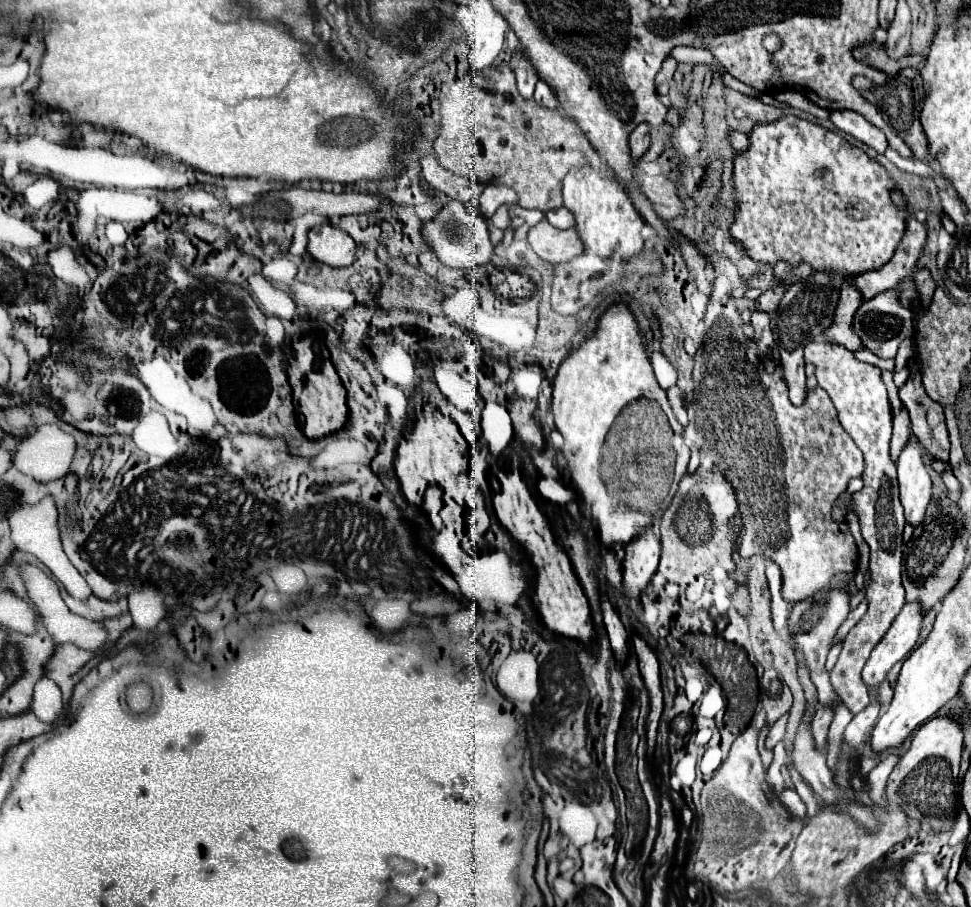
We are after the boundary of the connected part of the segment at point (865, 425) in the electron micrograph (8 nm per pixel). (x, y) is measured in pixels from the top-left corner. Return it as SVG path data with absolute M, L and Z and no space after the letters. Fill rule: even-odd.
M810 341L804 349L806 361L816 365L816 379L822 389L830 395L838 419L844 431L854 439L858 449L864 453L866 469L864 469L864 489L852 495L854 511L860 517L860 527L866 543L870 545L870 571L872 579L866 589L868 611L856 623L856 627L846 635L842 653L830 671L830 681L836 695L842 703L852 711L858 713L870 703L870 691L862 681L862 667L868 661L872 649L884 637L888 627L892 625L894 617L904 607L904 589L902 589L902 533L904 533L904 509L900 503L898 493L898 477L896 477L896 463L890 459L890 437L892 437L892 409L886 395L886 385L880 377L880 369L862 363L848 351L844 345L832 345L830 341Z

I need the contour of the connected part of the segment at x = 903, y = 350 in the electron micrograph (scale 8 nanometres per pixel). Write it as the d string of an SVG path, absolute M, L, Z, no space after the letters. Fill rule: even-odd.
M906 339L906 345L900 345L898 355L896 355L896 369L900 369L902 365L906 365L906 361L914 355L914 343L912 339Z

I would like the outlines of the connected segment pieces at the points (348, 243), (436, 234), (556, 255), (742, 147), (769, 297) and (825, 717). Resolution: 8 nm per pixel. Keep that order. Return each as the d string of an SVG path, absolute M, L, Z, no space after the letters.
M328 221L312 227L308 233L308 255L330 267L350 265L354 261L356 247L356 241L346 231L330 225Z
M451 200L441 211L430 221L426 221L420 229L424 241L432 247L436 257L448 265L448 267L460 267L460 269L472 269L476 265L486 265L490 261L494 245L490 243L488 237L488 227L486 221L478 213L466 211L466 207L461 201Z
M540 221L536 227L530 229L528 243L538 257L552 263L570 261L576 255L582 255L582 241L578 241L578 231L554 229L548 221Z
M732 131L732 133L730 133L730 143L732 143L732 147L734 147L736 151L746 151L746 149L750 147L748 135L744 135L744 133L740 133L740 131Z
M780 283L780 285L774 287L774 289L766 289L766 291L756 299L756 309L760 309L760 311L768 311L768 313L774 311L774 309L778 307L782 295L784 295L784 289L786 289L784 283Z
M818 707L816 715L814 715L812 731L814 731L816 745L818 745L820 749L826 745L826 735L828 735L828 727L830 727L830 723L832 723L832 717L834 717L834 713L830 713L830 709L822 709L822 707Z

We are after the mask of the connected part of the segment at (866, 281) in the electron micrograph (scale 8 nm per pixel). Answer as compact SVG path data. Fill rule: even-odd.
M916 217L908 219L908 229L894 253L894 257L882 265L882 269L874 269L870 273L860 273L852 279L854 285L858 285L864 299L872 299L874 295L882 293L884 289L890 289L912 275L924 243L926 243L926 223L920 223Z

